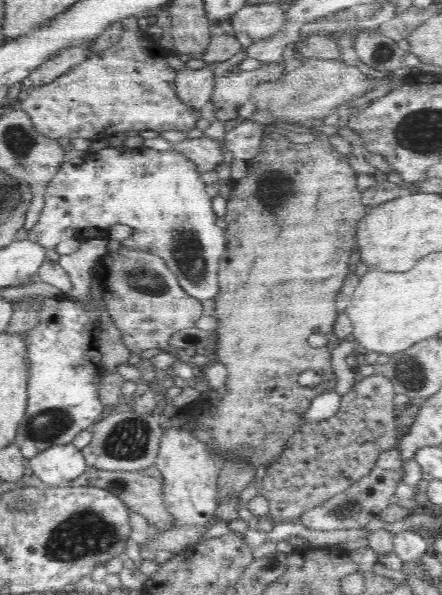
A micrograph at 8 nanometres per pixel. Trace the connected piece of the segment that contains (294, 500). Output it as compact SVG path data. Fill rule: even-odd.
M371 375L364 377L344 395L338 412L322 422L308 422L302 424L302 428L296 431L288 440L283 450L283 455L279 457L272 467L268 468L262 479L262 495L269 504L267 515L272 518L273 525L297 518L309 511L311 508L324 503L332 496L345 492L357 480L364 478L375 468L377 459L386 450L397 448L398 423L394 415L394 390L390 379L382 375Z

